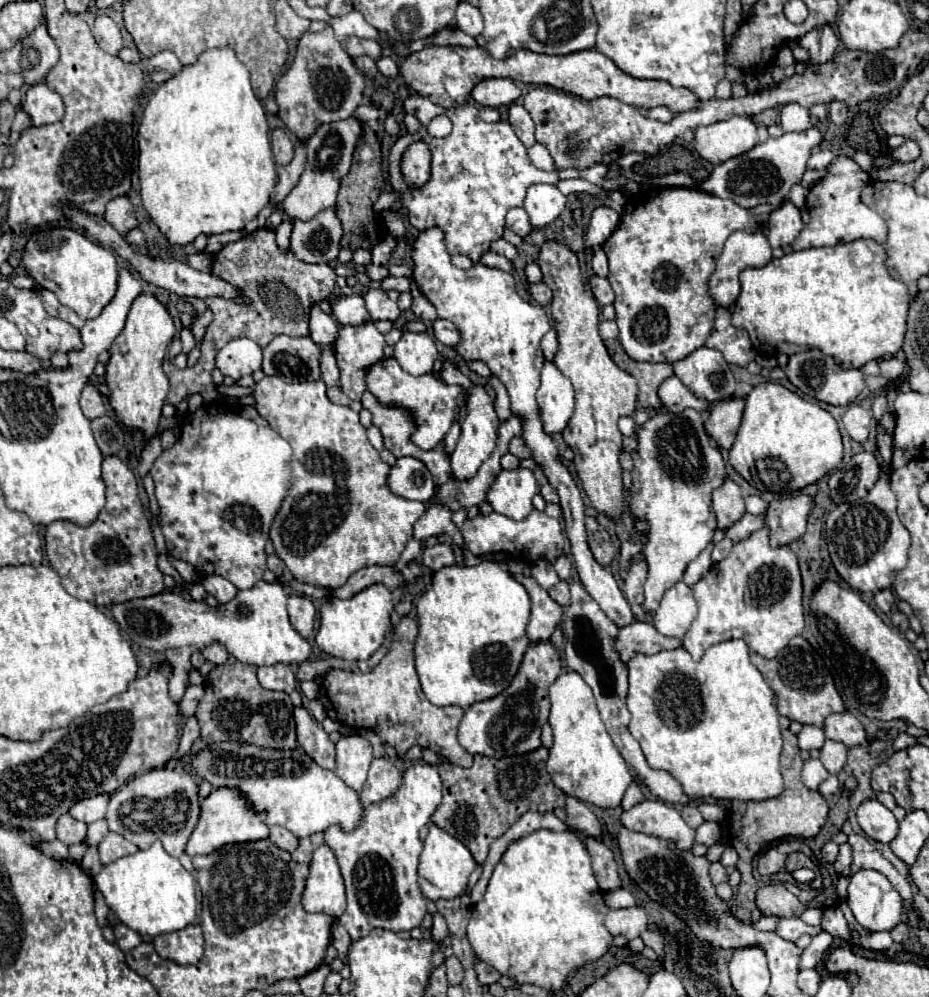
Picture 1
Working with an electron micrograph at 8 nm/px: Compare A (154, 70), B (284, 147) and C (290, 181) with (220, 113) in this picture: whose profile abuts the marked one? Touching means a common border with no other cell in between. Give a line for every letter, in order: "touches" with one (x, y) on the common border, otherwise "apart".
A: touches (170, 77)
B: touches (271, 148)
C: touches (274, 185)

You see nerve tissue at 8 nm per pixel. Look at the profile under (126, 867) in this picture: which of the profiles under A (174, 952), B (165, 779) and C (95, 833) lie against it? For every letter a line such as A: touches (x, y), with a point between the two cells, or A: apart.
A: touches (176, 931)
B: touches (162, 846)
C: apart

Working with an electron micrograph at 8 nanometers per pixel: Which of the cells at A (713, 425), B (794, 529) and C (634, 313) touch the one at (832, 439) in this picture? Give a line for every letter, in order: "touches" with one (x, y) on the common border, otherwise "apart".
A: touches (739, 424)
B: touches (788, 495)
C: apart

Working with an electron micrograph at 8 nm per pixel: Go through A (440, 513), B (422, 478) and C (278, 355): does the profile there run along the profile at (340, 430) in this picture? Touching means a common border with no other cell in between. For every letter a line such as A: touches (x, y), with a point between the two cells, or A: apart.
A: touches (418, 520)
B: touches (398, 494)
C: touches (291, 382)

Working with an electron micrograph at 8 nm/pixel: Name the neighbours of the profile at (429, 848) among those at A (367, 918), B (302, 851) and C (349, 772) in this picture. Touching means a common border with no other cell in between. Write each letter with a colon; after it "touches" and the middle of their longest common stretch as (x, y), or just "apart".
A: touches (417, 871)
B: apart
C: apart

